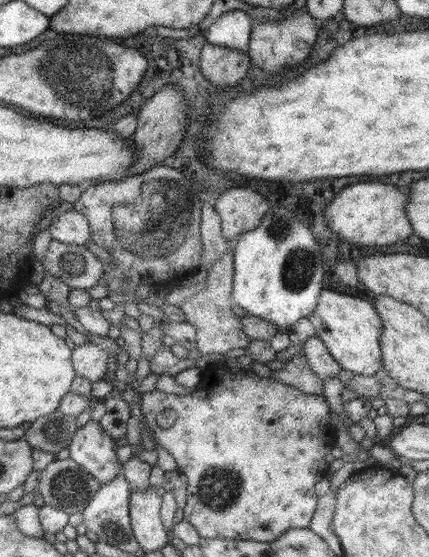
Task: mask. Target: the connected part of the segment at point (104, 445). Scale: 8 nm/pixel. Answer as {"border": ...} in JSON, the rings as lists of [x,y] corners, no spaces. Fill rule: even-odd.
{"border":[[[88,421],[78,428],[69,444],[70,458],[100,481],[108,483],[123,472],[116,457],[117,441],[104,431],[100,421]]]}

